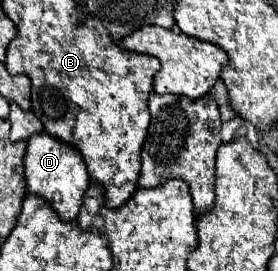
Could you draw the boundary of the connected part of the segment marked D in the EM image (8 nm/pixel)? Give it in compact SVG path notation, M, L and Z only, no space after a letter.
M39 133L27 141L27 153L23 163L25 163L27 193L39 195L41 199L49 201L49 205L53 205L63 223L73 221L83 203L83 195L89 187L89 175L81 159L81 153L69 145L63 145L61 141L53 139L47 133Z

